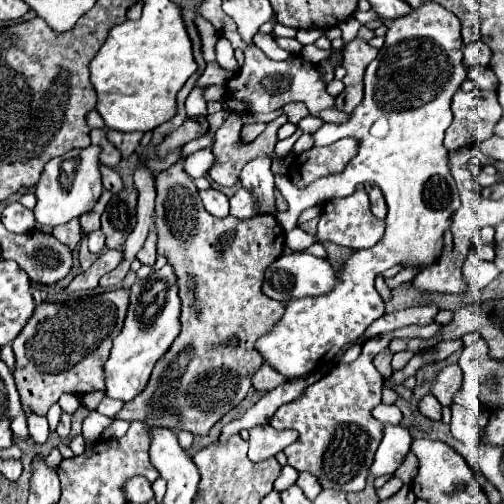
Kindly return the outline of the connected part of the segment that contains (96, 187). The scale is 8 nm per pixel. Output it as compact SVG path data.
M88 146L80 150L70 150L62 156L56 156L44 166L44 174L40 176L40 184L36 184L36 206L32 208L36 222L46 226L60 226L70 222L72 218L78 218L94 208L96 200L102 194L102 182L100 182L100 164L98 164L98 146Z

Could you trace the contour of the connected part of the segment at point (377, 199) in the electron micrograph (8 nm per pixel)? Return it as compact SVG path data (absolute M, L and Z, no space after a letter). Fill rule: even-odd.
M374 186L370 192L370 210L376 218L386 218L386 202L384 202L384 196L380 192L378 186Z

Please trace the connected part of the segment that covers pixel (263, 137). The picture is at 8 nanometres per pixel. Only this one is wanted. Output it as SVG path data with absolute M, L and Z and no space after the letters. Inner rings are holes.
M229 116L228 120L218 128L218 132L216 132L216 142L214 142L214 146L212 146L212 154L214 154L214 164L212 164L212 168L208 170L208 176L216 182L216 184L220 184L220 186L234 186L236 184L236 180L238 180L238 176L240 176L240 170L244 168L244 164L246 162L250 162L250 160L254 160L254 158L258 158L258 156L268 156L268 158L272 158L272 172L274 174L288 174L288 168L284 166L284 160L282 158L276 158L276 152L274 152L274 146L276 146L276 142L278 142L278 138L276 138L276 132L278 132L278 128L282 126L286 122L286 116L278 116L276 120L272 120L268 126L266 126L266 130L254 140L254 142L250 142L250 144L244 144L244 142L239 142L239 137L237 135L237 125L241 122L240 116Z

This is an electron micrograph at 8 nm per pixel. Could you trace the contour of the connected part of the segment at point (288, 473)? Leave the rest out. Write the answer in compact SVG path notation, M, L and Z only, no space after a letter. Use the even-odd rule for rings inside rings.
M284 466L280 476L274 480L274 490L278 490L278 492L286 490L288 486L292 486L296 482L296 478L298 478L298 470L292 470L292 466Z

